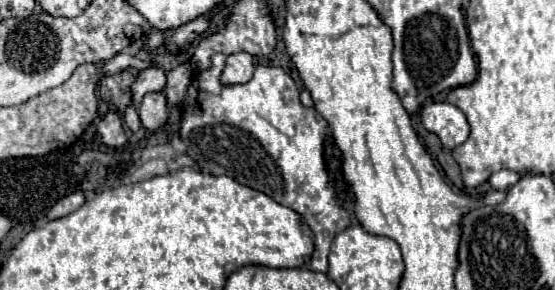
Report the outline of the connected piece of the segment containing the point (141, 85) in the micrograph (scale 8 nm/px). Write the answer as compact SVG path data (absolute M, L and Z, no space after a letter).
M147 67L139 73L137 81L133 83L133 107L137 109L139 101L143 99L145 93L149 91L163 91L167 83L167 75L159 67Z

